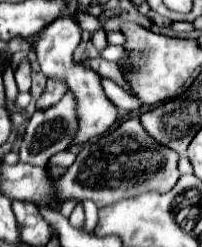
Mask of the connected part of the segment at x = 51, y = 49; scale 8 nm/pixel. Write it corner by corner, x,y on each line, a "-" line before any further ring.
66,16
66,18
56,18
56,22
48,24
46,30
42,32
40,38
34,38
32,36
32,42
36,44
36,56
38,56
38,62
42,66
42,72
48,76
48,78
54,78
54,80
60,80
66,84
68,92
74,94
74,100
76,100
76,120
78,120
78,128
76,128
76,134
70,142
68,148
72,146
78,146
78,144
84,144
88,142
90,138
106,132
110,126
114,126
116,118
118,118
118,112
116,112
116,106
106,98
106,94
102,92
102,86
100,86
100,76
84,66
76,66
72,62
72,38
68,38
68,32
64,32
64,28
68,26
76,26
76,22

